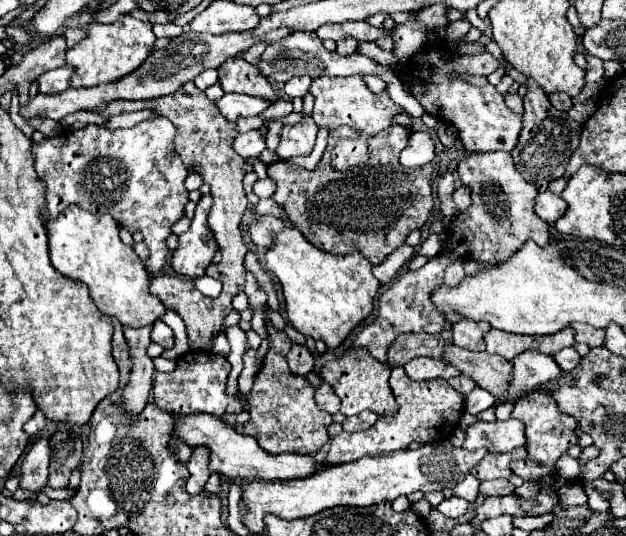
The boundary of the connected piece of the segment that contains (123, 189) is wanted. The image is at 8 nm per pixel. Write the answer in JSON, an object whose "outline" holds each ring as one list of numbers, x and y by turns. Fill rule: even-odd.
{"outline":[[152,117,130,129,110,131,102,125,88,125,78,131,68,131,56,137,46,137,40,143,32,143,36,175,46,183,50,219,60,215,68,205,78,205,96,215,108,213,118,221,120,227,128,229,130,233,140,231,144,235,144,243,150,247,150,259,146,261,146,267,148,271,162,271,170,259,170,251,166,249,166,239,172,233,170,227,184,217,184,207,188,203,188,191,184,189,188,169,174,149,174,135,176,127,166,117]]}

